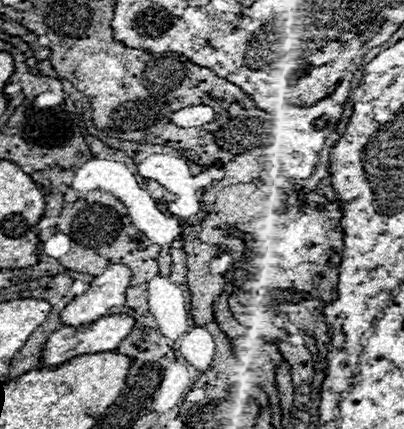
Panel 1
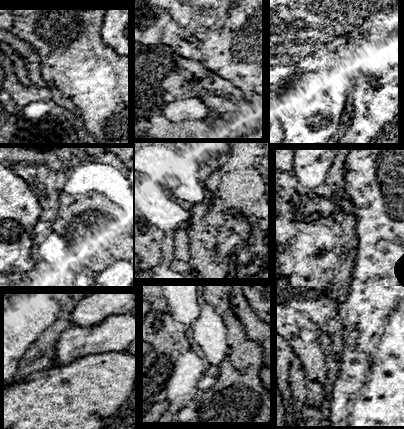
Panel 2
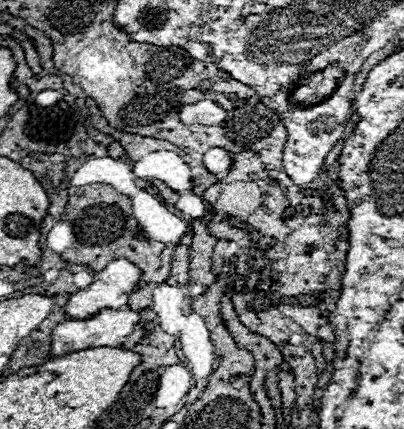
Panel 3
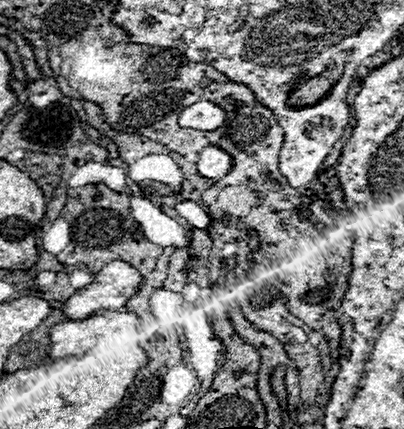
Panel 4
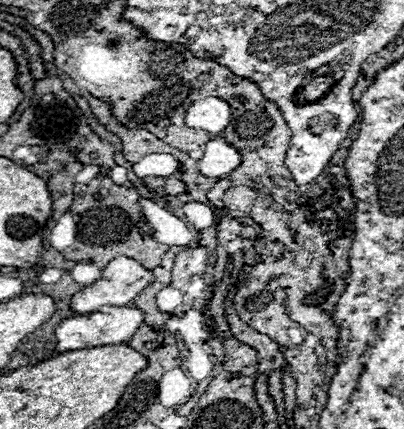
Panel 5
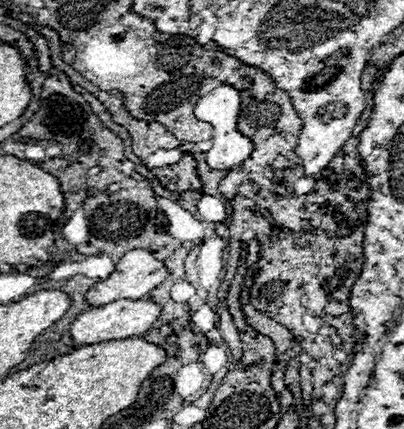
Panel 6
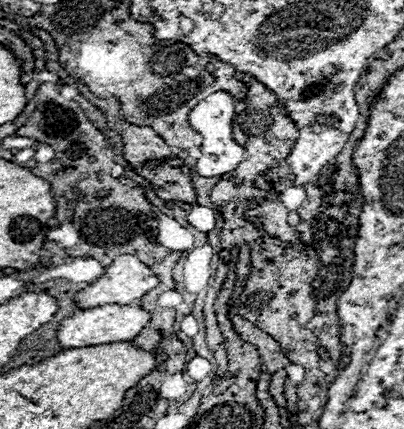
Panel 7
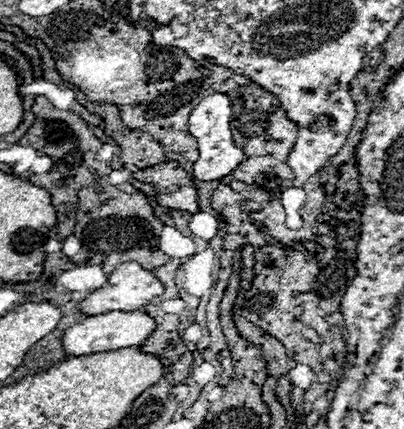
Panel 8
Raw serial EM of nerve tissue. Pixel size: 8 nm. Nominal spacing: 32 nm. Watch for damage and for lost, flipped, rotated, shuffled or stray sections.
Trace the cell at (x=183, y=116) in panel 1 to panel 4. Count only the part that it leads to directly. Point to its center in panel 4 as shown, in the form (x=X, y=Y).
(x=207, y=117)

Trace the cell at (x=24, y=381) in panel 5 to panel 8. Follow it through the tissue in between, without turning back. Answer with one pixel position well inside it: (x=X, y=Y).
(x=42, y=424)

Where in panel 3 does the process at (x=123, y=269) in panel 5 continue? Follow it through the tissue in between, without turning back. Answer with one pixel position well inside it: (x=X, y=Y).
(x=112, y=288)

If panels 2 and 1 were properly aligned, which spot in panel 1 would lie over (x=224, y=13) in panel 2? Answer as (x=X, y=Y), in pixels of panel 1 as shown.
(x=237, y=19)

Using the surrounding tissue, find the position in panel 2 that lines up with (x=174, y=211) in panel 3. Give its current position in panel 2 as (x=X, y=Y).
(x=176, y=199)

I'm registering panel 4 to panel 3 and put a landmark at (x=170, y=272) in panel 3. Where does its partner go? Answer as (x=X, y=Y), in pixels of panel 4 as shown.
(x=166, y=275)

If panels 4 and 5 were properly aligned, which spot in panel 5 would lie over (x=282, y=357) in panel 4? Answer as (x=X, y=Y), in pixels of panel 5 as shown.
(x=278, y=360)

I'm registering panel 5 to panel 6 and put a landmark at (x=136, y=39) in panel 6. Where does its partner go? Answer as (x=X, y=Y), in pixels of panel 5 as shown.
(x=130, y=45)

